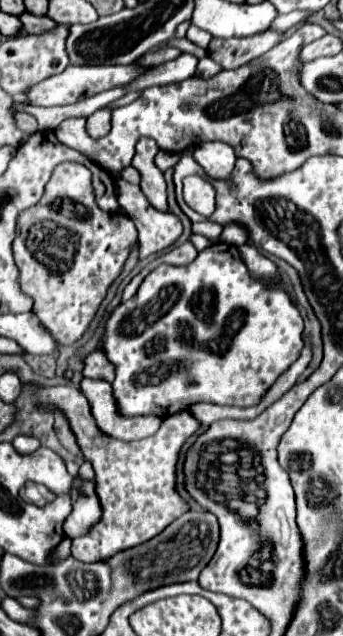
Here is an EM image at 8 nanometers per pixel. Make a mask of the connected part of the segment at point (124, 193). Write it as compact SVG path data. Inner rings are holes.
M116 181L116 187L120 207L136 223L138 229L140 259L146 259L148 255L170 247L182 235L180 219L172 213L156 211L146 201L138 185L132 185L128 181Z

